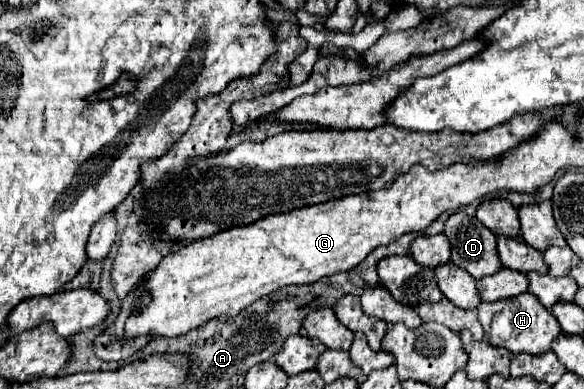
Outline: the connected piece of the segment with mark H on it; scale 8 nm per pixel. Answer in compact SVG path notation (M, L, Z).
M531 292L513 296L513 298L503 298L493 304L481 304L477 310L479 310L479 322L485 328L487 340L495 346L507 348L513 354L519 354L519 352L545 354L547 350L551 350L551 342L561 332L555 316Z

